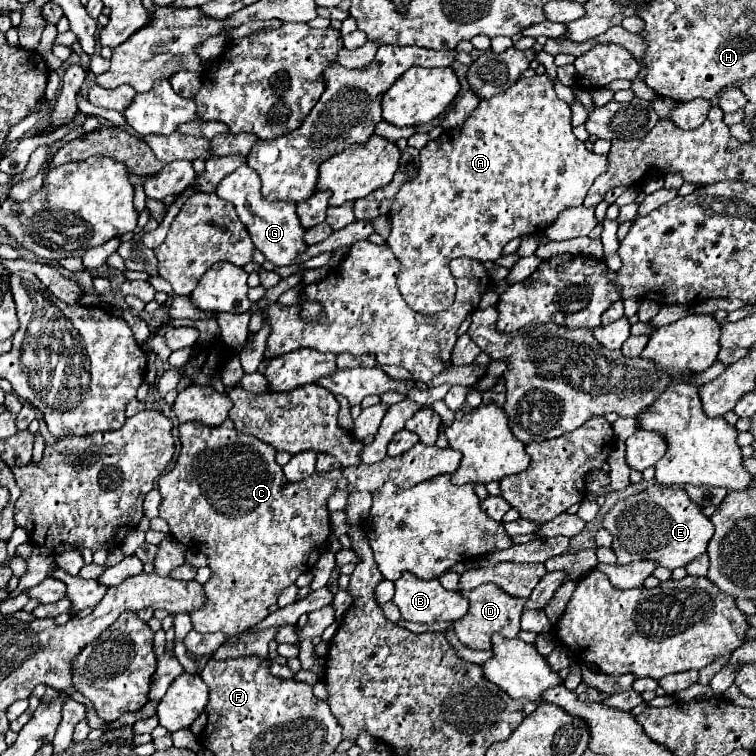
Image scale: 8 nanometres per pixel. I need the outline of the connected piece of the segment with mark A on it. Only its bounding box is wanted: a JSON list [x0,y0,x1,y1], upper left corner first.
[386,74,608,314]

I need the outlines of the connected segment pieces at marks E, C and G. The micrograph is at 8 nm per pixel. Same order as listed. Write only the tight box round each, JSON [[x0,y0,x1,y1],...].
[[602,484,714,570],[158,418,348,636],[216,164,306,266]]

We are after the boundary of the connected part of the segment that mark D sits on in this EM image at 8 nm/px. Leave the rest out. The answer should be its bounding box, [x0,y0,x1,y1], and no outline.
[454,584,526,650]

